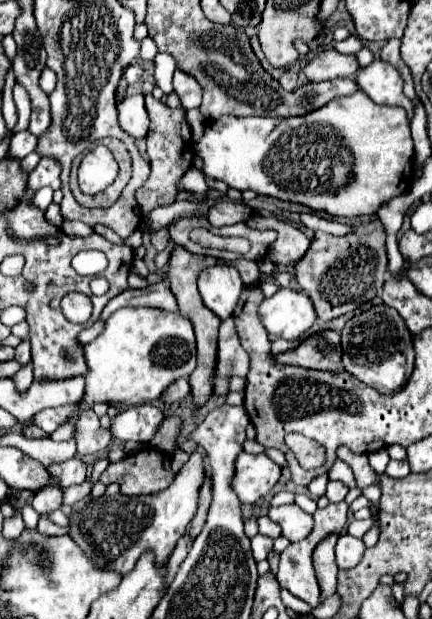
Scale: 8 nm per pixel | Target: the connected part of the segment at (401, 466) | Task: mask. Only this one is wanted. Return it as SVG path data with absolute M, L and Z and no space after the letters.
M390 460L386 466L386 474L392 478L406 478L410 474L410 466L406 460Z

